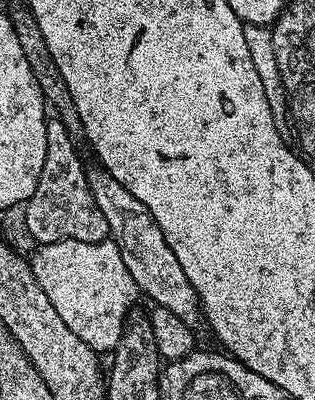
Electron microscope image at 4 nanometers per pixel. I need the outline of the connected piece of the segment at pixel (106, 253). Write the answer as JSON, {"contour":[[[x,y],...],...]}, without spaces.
{"contour":[[[62,240],[61,243],[63,246],[76,246],[76,262],[60,262],[60,258],[56,258],[56,242],[43,243],[37,249],[40,251],[30,258],[36,282],[42,288],[42,292],[56,290],[56,266],[72,266],[72,270],[76,270],[76,278],[88,278],[88,338],[84,342],[97,352],[115,351],[129,313],[137,305],[138,291],[134,284],[134,276],[130,276],[130,271],[122,261],[122,252],[118,252],[116,243],[111,240]]]}

